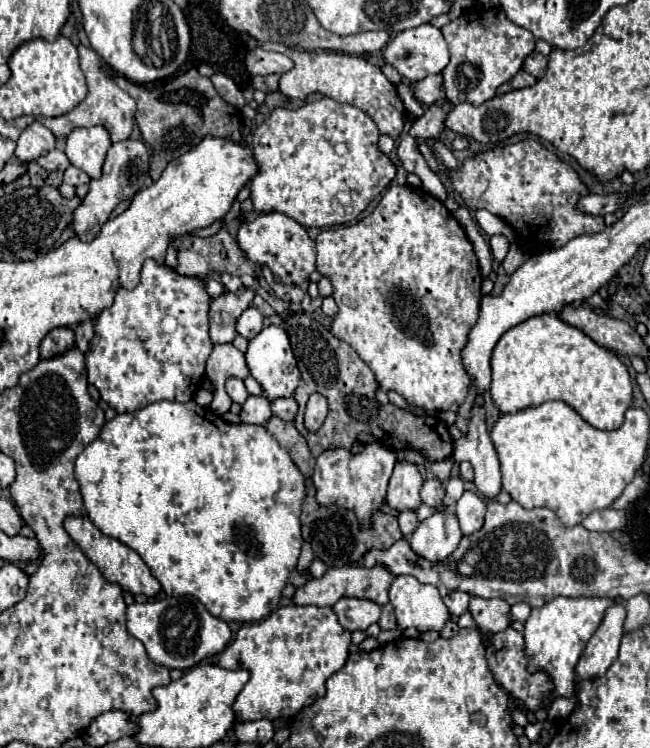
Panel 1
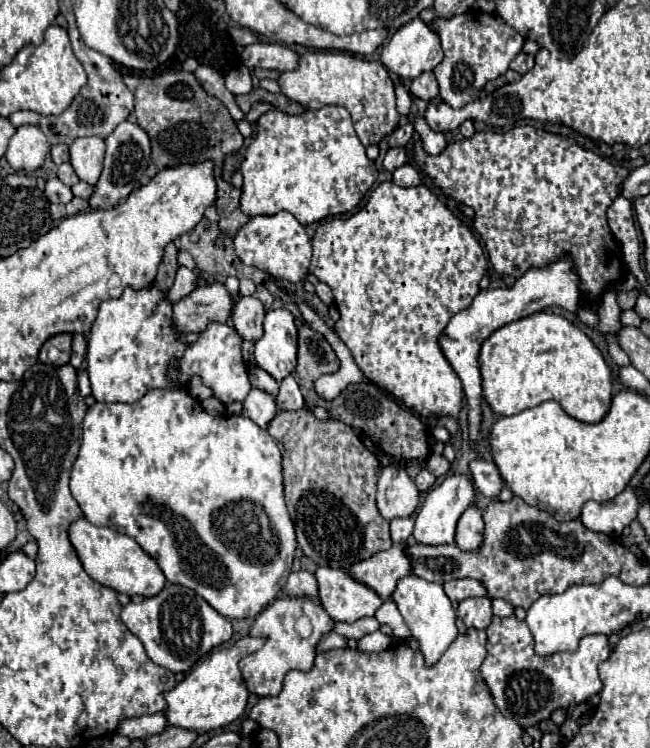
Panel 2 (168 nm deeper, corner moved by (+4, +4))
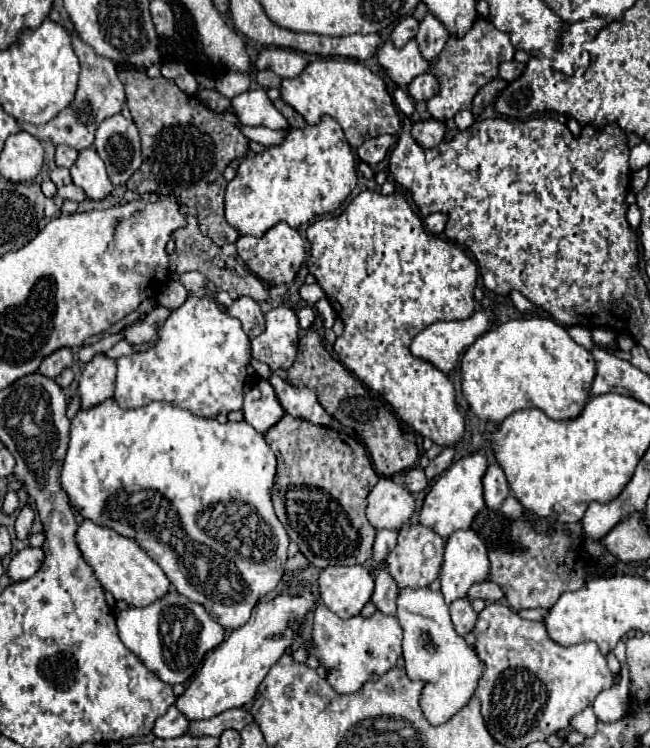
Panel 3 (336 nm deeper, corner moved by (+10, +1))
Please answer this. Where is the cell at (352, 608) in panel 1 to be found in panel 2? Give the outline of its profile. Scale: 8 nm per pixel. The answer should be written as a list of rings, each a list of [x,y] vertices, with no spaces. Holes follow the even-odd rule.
[[[320,566],[314,576],[318,580],[320,602],[322,602],[324,610],[330,614],[330,618],[334,622],[356,622],[364,616],[374,616],[374,612],[382,606],[382,598],[374,590],[356,582],[344,570],[334,570],[334,568],[328,568],[328,566]]]

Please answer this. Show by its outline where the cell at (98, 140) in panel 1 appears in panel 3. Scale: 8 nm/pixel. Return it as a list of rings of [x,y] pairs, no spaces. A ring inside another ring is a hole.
[[[80,151],[76,163],[70,167],[70,173],[74,185],[78,185],[90,201],[102,201],[112,195],[114,185],[106,173],[104,161],[98,157],[96,151]]]

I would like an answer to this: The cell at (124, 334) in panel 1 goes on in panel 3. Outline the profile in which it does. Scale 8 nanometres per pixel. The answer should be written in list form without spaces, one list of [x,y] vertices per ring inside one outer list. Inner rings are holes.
[[[96,355],[80,377],[78,397],[80,409],[90,409],[90,405],[100,405],[114,395],[114,373],[116,363],[104,355]]]

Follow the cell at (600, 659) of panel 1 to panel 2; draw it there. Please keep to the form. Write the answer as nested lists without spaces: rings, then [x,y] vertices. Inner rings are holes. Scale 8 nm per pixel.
[[[494,616],[492,624],[486,628],[486,634],[488,654],[480,668],[482,678],[488,684],[498,710],[508,718],[514,718],[522,728],[536,726],[554,710],[566,708],[570,704],[580,704],[602,690],[598,666],[610,656],[606,634],[584,636],[576,652],[560,652],[546,658],[540,658],[534,652],[534,640],[526,622],[520,622],[514,616]]]

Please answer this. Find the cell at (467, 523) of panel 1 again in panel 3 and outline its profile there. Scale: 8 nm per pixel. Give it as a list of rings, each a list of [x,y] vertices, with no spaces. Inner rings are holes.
[[[458,529],[450,535],[446,541],[446,551],[444,551],[444,563],[442,563],[442,573],[440,573],[440,583],[442,583],[442,595],[446,603],[450,605],[456,599],[466,597],[470,585],[482,583],[488,579],[490,573],[490,561],[488,561],[488,549],[478,537],[476,531],[472,529]]]

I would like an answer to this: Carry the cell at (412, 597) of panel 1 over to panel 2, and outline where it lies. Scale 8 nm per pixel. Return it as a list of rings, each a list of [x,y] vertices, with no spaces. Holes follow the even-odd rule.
[[[408,574],[408,576],[400,578],[400,582],[392,594],[392,600],[396,602],[404,622],[408,624],[408,628],[412,632],[412,636],[418,638],[420,650],[426,658],[426,664],[432,666],[458,636],[456,614],[454,614],[454,608],[450,604],[448,596],[444,594],[442,586],[436,582],[428,582],[424,578],[418,578],[414,574]]]

